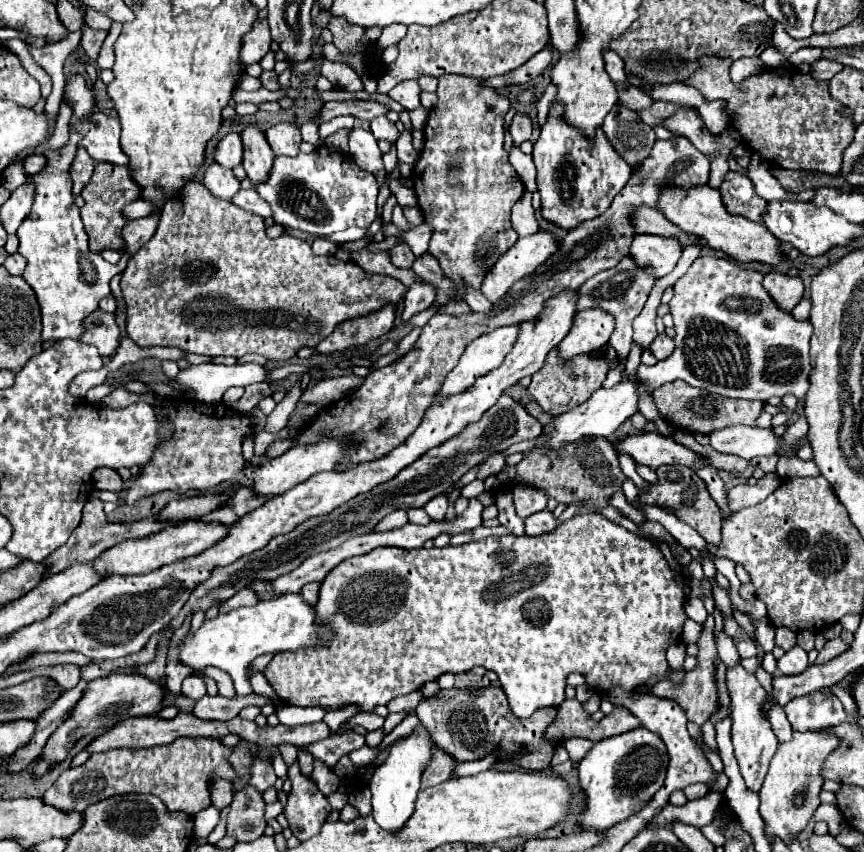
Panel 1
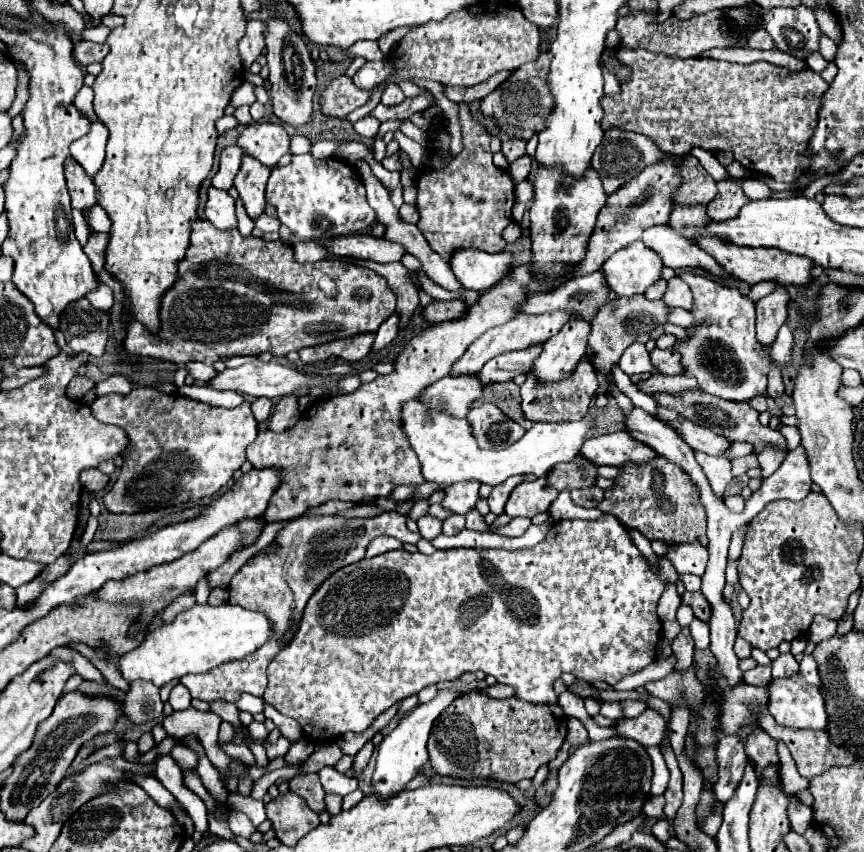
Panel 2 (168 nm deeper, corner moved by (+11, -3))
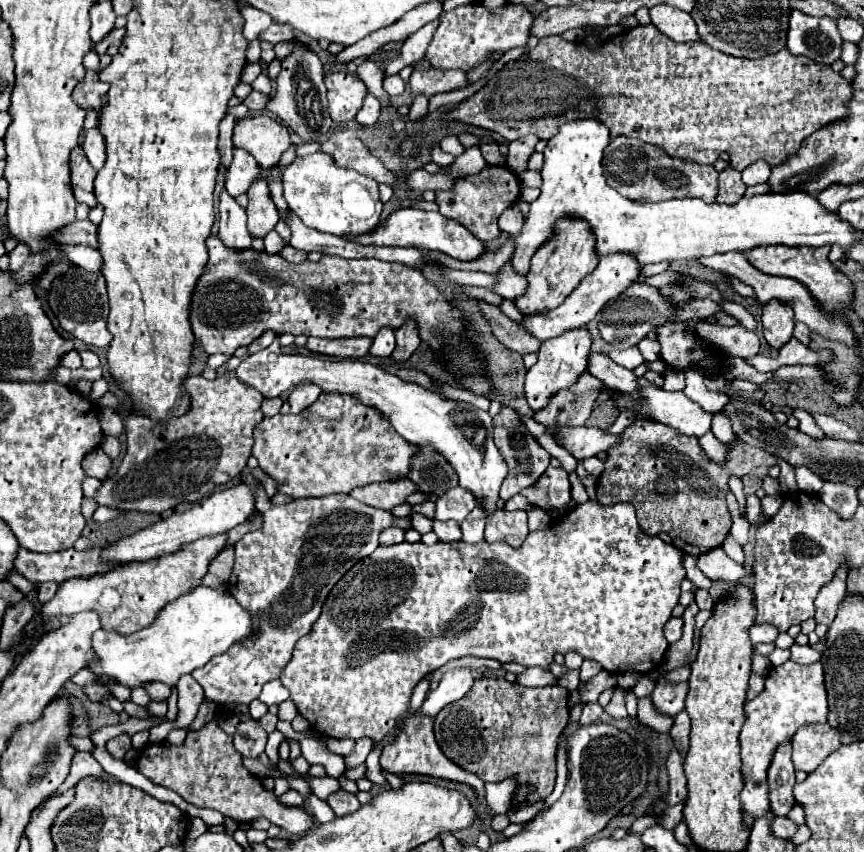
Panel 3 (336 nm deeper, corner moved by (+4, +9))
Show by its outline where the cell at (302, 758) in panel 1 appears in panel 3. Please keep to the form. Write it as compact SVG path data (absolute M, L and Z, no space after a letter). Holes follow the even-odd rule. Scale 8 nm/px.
M336 790L334 794L328 796L326 802L328 802L330 808L336 812L336 816L354 812L354 810L358 810L358 806L360 806L360 802L356 800L356 796L350 794L350 792L346 792L346 790Z

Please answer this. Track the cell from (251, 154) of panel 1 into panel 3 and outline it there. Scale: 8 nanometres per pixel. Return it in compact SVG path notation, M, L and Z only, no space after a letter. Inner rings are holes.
M260 170L260 176L252 182L252 188L248 188L248 230L252 236L266 236L270 230L274 230L276 222L280 220L276 206L272 204L272 196L268 196L268 182L266 172Z

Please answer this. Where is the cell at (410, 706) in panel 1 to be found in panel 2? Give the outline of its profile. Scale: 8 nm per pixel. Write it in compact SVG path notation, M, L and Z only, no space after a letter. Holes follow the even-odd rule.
M495 684L495 686L491 686L491 688L483 690L483 692L493 696L493 698L509 698L509 696L515 694L515 688L513 686L505 686L505 684Z

